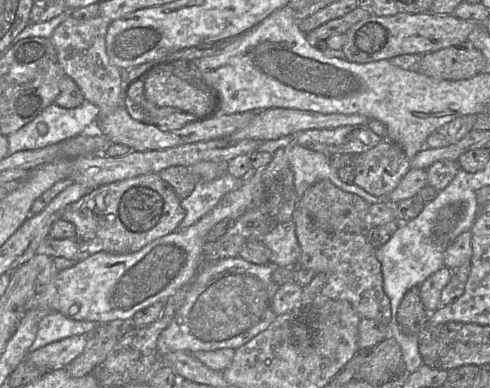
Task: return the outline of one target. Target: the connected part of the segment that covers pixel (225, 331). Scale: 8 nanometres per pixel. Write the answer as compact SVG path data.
M240 257L202 263L196 276L188 285L183 304L158 338L160 354L176 351L194 353L224 348L235 350L266 330L277 317L273 312L272 303L280 286L272 280L274 270L275 266L271 264L257 265Z

